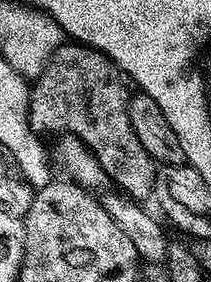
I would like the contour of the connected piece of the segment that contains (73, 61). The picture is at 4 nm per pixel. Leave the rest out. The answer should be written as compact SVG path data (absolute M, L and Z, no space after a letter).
M65 43L59 45L50 55L46 67L35 78L30 89L28 98L28 122L33 130L40 129L66 129L71 136L77 138L96 157L105 176L114 179L119 188L133 200L144 203L153 196L156 184L157 162L153 161L151 155L142 147L134 127L130 123L128 114L129 90L124 90L125 78L119 69L112 64L104 53L96 49L90 49L87 45Z

